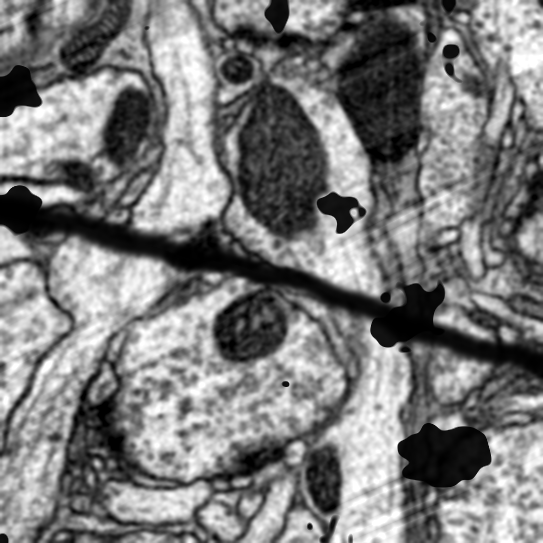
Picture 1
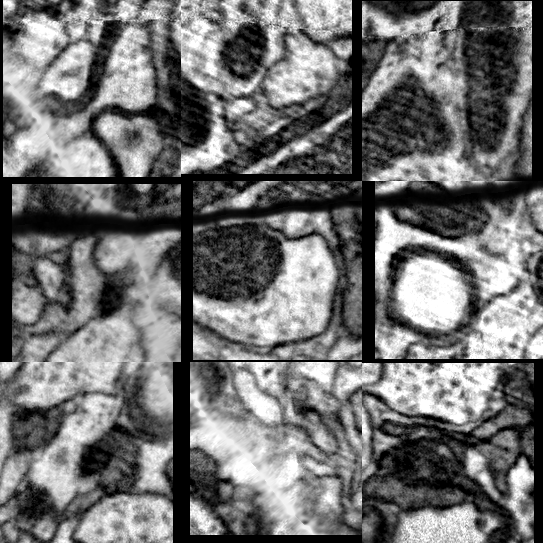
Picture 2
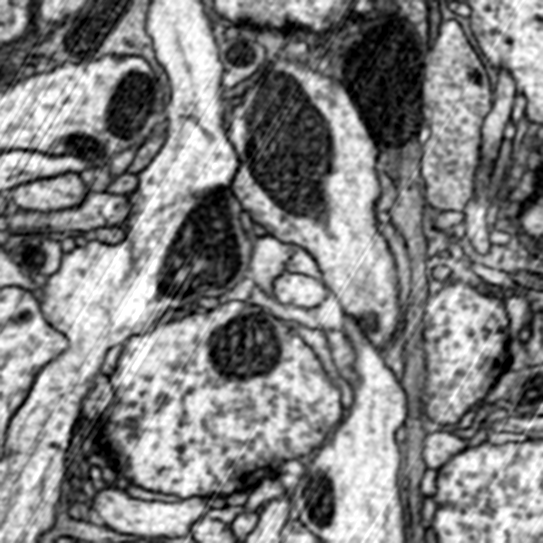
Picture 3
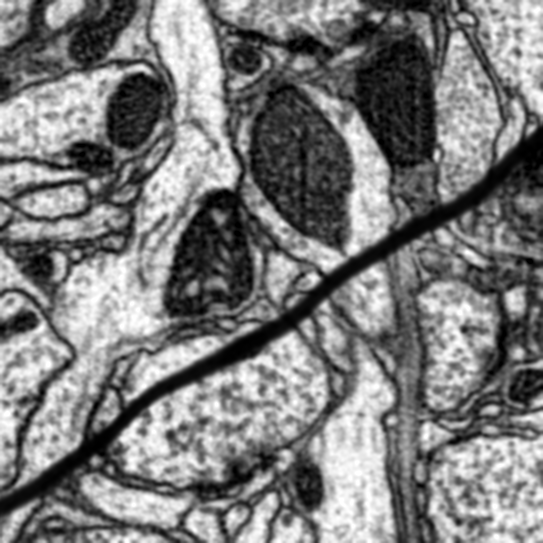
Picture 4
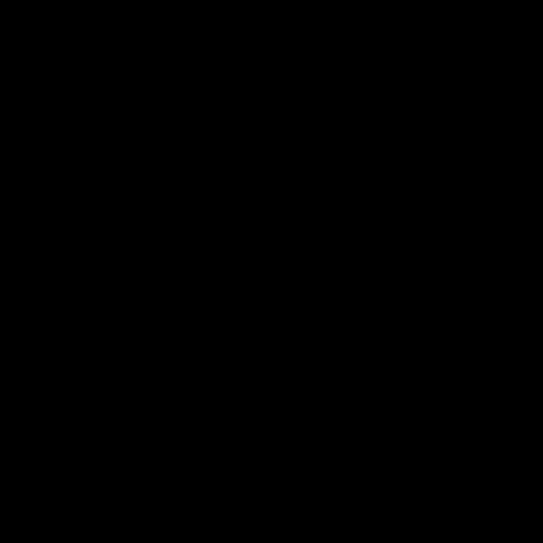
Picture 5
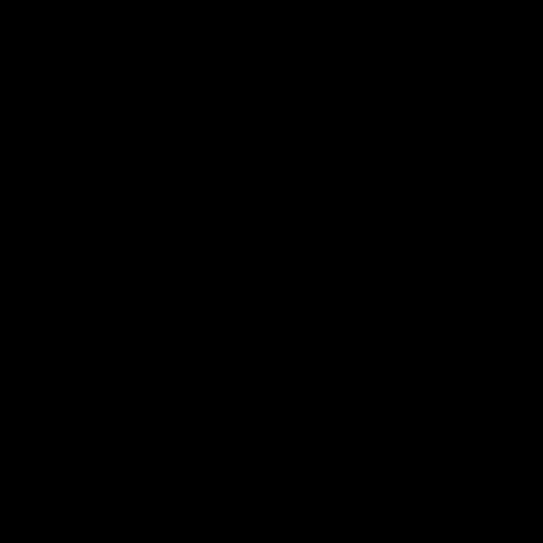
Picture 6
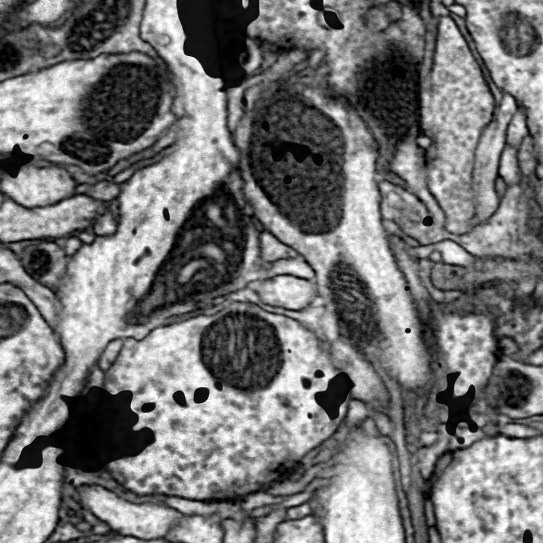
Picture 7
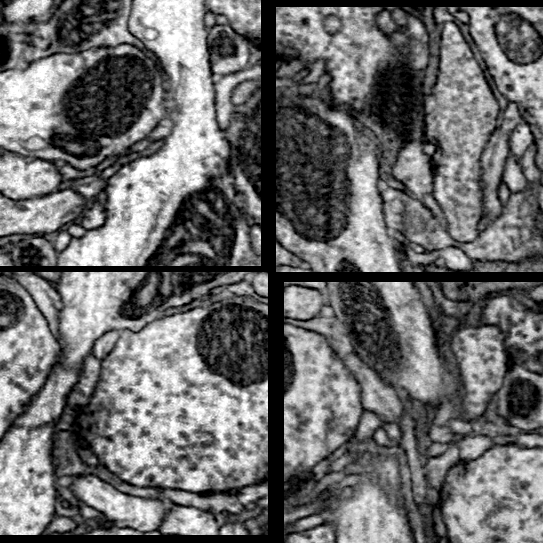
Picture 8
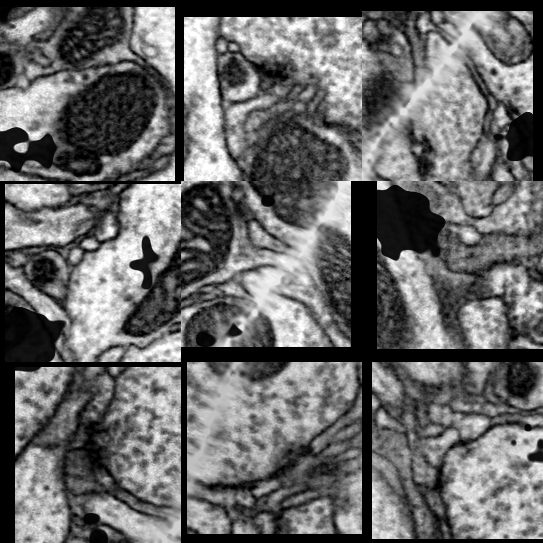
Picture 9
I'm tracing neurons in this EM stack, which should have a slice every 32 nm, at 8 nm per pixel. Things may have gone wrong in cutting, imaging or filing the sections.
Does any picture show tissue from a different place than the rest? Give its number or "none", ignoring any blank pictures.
2

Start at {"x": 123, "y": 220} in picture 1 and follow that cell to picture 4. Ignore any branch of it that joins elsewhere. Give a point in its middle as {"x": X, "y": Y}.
{"x": 130, "y": 193}

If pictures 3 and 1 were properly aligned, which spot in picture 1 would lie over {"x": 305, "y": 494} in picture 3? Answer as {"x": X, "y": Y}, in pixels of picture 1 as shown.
{"x": 310, "y": 475}

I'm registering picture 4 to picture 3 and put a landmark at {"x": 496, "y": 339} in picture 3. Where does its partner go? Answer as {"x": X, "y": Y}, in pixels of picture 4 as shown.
{"x": 493, "y": 334}

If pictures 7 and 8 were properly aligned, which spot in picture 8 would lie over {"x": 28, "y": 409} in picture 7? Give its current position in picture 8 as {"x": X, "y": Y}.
{"x": 24, "y": 400}

